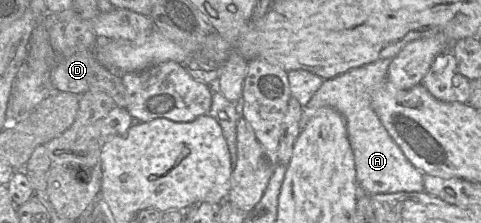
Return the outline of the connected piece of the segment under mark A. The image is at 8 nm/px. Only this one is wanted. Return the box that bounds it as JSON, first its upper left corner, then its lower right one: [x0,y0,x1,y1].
[299,59,424,195]

